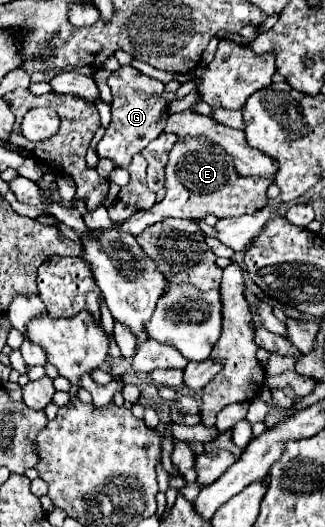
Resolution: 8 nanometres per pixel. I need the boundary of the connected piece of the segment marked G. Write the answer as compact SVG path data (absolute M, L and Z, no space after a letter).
M126 65L108 77L108 85L112 89L112 123L106 129L106 135L98 143L96 151L98 157L108 157L118 167L128 167L132 157L164 131L164 123L158 121L160 113L168 107L168 101L160 97L160 93L164 91L164 83Z

